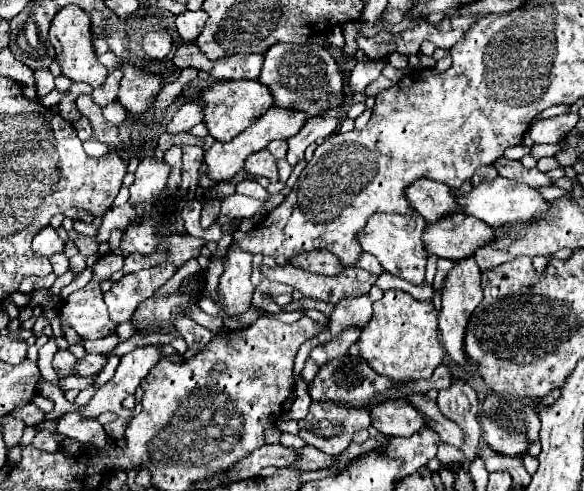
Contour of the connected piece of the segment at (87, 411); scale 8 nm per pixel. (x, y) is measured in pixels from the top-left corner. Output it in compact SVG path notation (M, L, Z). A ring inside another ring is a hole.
M141 346L129 354L125 354L115 370L115 376L105 382L93 400L81 408L81 416L85 420L95 420L103 412L113 412L119 418L129 418L133 410L123 408L123 400L135 394L139 382L157 366L161 360L161 346Z

